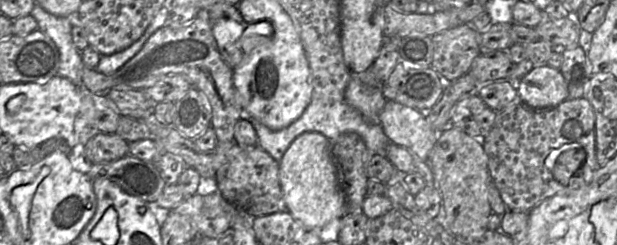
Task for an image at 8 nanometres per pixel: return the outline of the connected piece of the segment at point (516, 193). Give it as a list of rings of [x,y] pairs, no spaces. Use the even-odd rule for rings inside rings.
[[[585,97],[577,98],[577,99],[567,99],[567,100],[563,101],[562,103],[558,104],[558,106],[555,109],[553,109],[553,108],[554,107],[544,108],[544,109],[535,109],[535,108],[531,108],[531,107],[525,105],[524,103],[522,103],[521,101],[517,100],[515,103],[511,104],[510,106],[503,109],[502,111],[498,112],[497,118],[496,118],[496,121],[495,121],[493,127],[491,128],[489,134],[487,136],[485,136],[482,141],[483,149],[487,155],[488,171],[489,171],[491,181],[495,184],[495,186],[499,190],[501,198],[508,210],[527,211],[528,212],[533,207],[535,207],[540,202],[542,202],[543,200],[545,200],[549,197],[552,197],[558,193],[566,193],[567,191],[570,191],[570,190],[576,190],[576,189],[567,188],[567,186],[564,186],[560,182],[558,182],[554,178],[553,174],[546,167],[545,159],[546,159],[547,155],[550,153],[550,151],[555,148],[559,148],[562,145],[575,142],[575,143],[579,144],[586,151],[586,162],[583,166],[583,174],[585,174],[583,178],[585,180],[589,180],[591,174],[593,174],[594,171],[599,168],[597,158],[596,158],[596,126],[595,126],[596,115],[595,115],[594,108],[593,108],[592,104],[589,102],[589,100]]]

